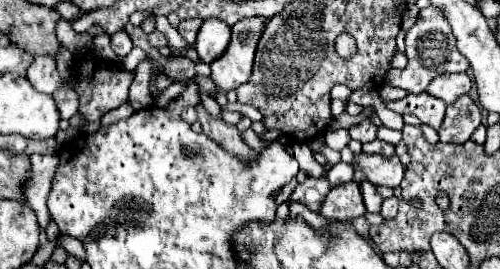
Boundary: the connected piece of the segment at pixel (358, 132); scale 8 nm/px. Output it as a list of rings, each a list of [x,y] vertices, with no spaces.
[[[361,122],[357,126],[351,126],[349,128],[349,134],[351,134],[353,140],[359,140],[361,144],[373,142],[377,138],[377,126],[371,124],[371,122]]]

